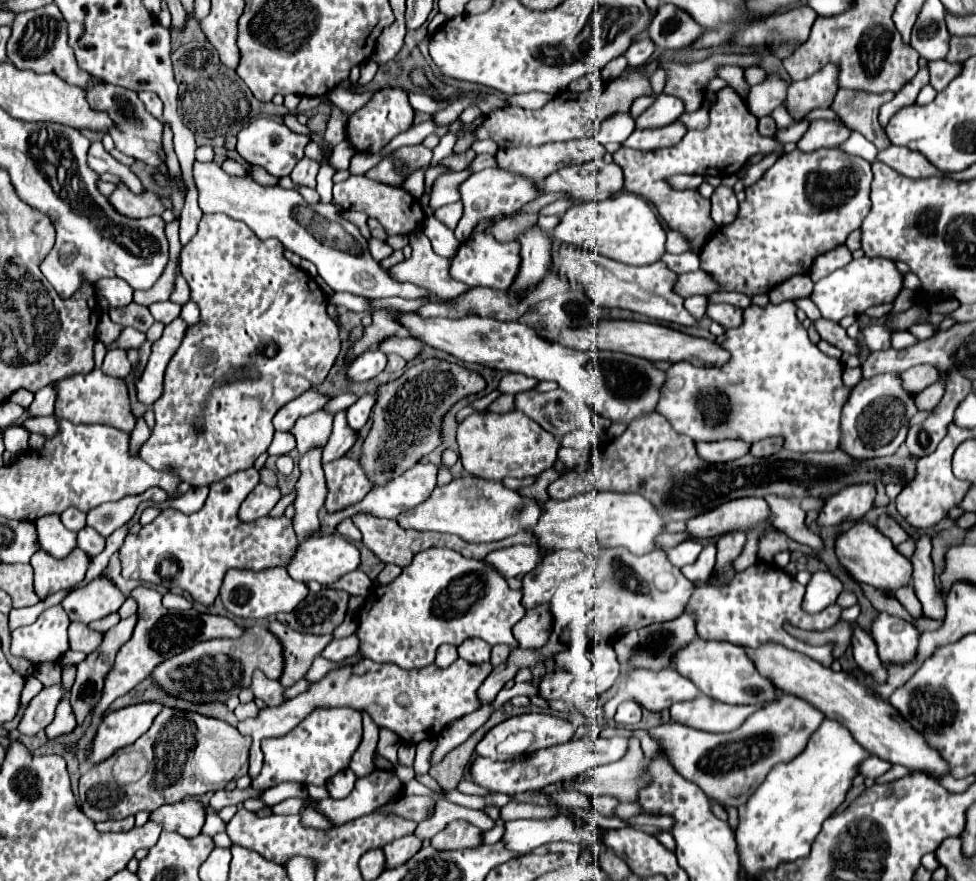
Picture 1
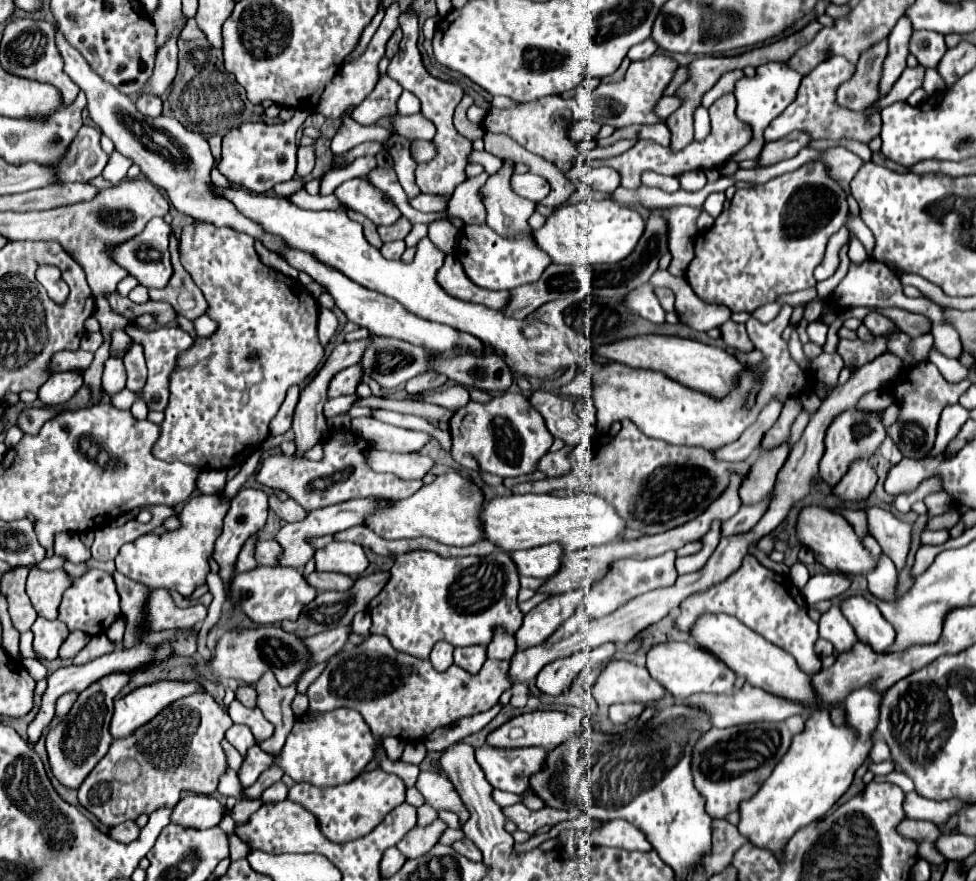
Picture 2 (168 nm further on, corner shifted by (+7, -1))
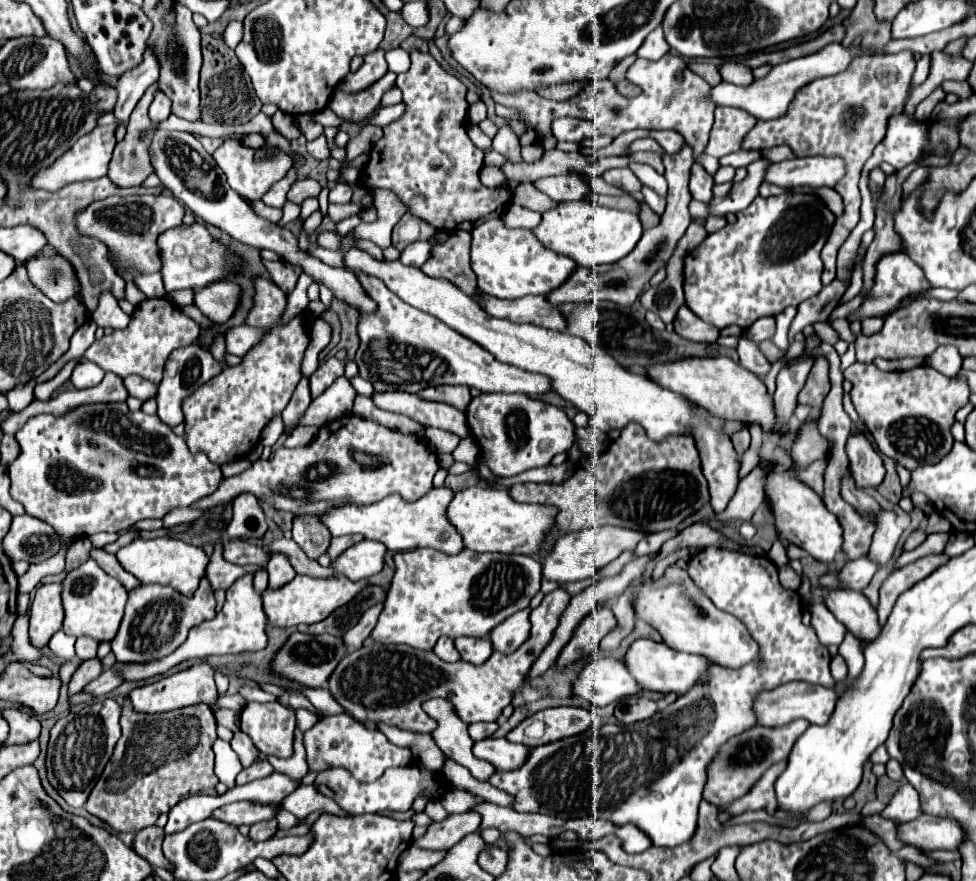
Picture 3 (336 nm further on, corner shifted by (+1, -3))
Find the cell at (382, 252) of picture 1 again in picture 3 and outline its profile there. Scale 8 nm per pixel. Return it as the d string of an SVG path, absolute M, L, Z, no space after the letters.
M413 242L409 244L403 252L401 252L401 264L405 266L415 266L415 268L421 268L421 264L429 258L429 252L431 252L431 244L429 242Z

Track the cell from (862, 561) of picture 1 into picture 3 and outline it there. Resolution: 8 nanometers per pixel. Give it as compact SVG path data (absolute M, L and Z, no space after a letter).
M769 472L767 476L767 500L773 504L773 512L777 518L777 530L781 538L787 538L791 544L797 544L805 552L809 552L815 560L823 564L835 562L837 556L843 556L843 528L833 516L819 494L815 494L807 484L791 476L789 472Z

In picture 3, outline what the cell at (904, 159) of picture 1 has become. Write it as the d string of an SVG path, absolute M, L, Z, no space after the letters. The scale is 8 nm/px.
M805 156L783 160L771 164L765 182L771 182L781 188L835 188L837 182L845 176L845 160L841 158L825 158L825 156Z

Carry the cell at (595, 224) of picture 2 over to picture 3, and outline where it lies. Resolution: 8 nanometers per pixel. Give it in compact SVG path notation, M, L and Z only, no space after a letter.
M591 200L563 202L553 210L543 214L541 224L535 228L537 240L541 240L547 248L571 256L577 266L597 266L597 264L615 264L625 258L643 234L643 226L637 214L627 210L613 210L605 206L597 206Z

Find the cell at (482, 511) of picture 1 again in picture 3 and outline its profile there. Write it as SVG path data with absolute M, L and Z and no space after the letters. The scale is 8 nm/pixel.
M447 486L441 488L431 488L423 498L417 502L405 502L401 496L393 494L387 496L375 504L369 506L357 506L357 504L345 504L339 508L329 510L327 514L321 516L323 524L329 528L331 536L345 536L345 534L363 534L369 540L383 542L387 550L395 552L405 552L413 548L435 548L445 554L457 554L465 550L461 544L461 534L453 524L445 520L445 508L449 506L449 500L453 500L455 492Z

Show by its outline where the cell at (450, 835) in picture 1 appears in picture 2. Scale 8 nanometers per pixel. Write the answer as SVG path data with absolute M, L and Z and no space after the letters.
M467 838L455 842L455 844L453 844L453 850L459 852L459 854L463 854L465 858L469 858L469 860L473 860L473 862L481 862L481 860L483 860L481 850L479 850L471 840L467 840Z

